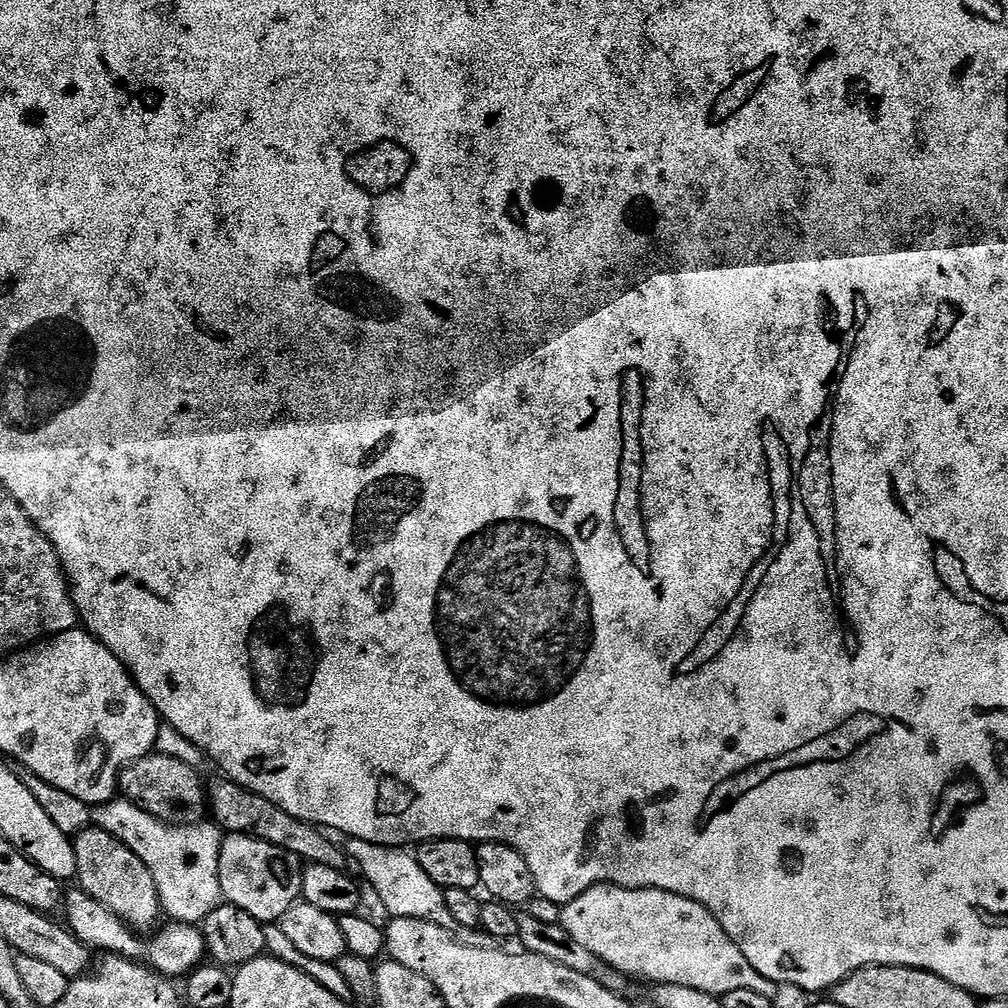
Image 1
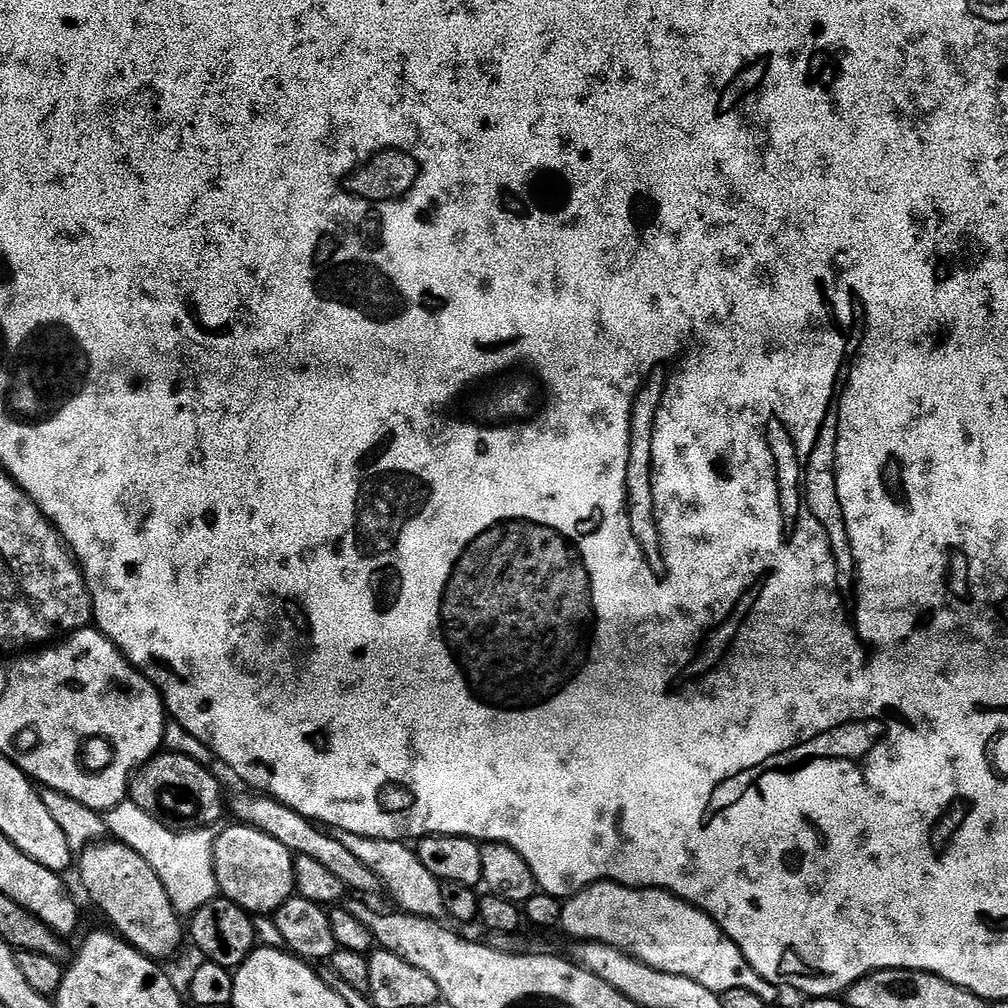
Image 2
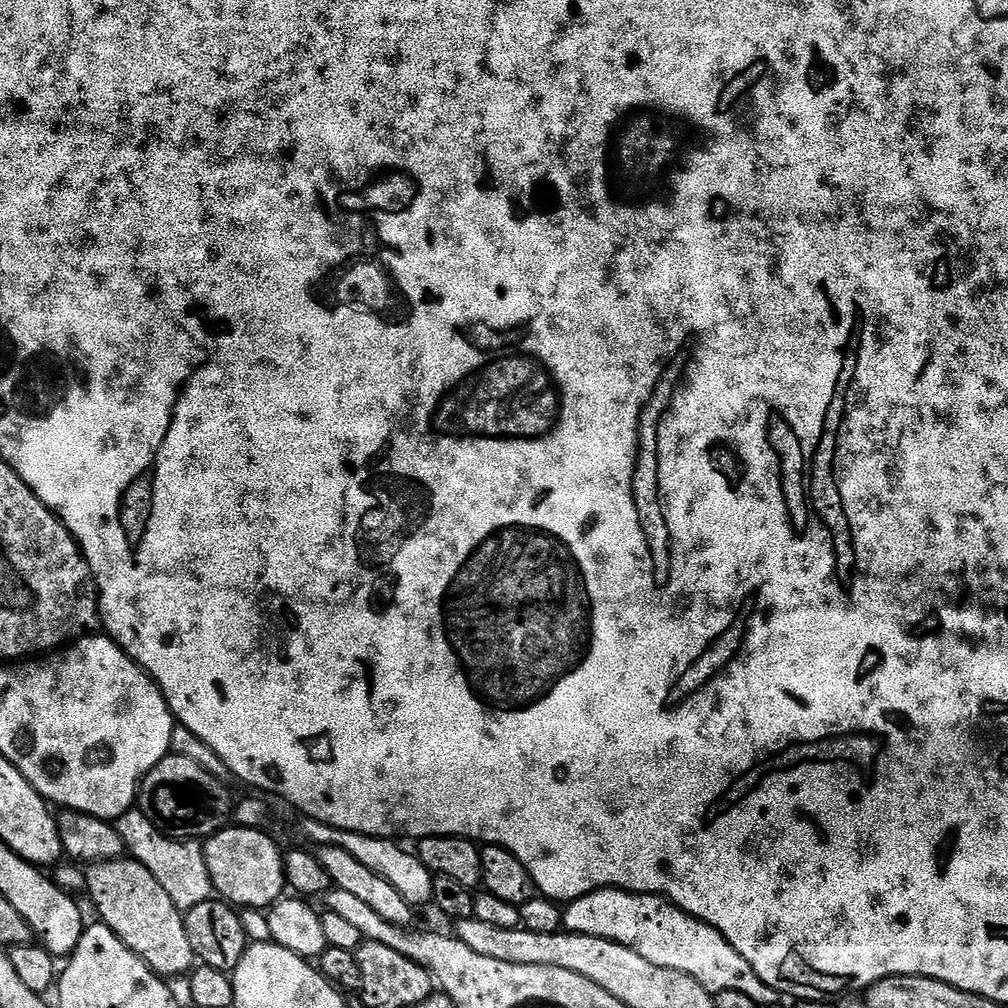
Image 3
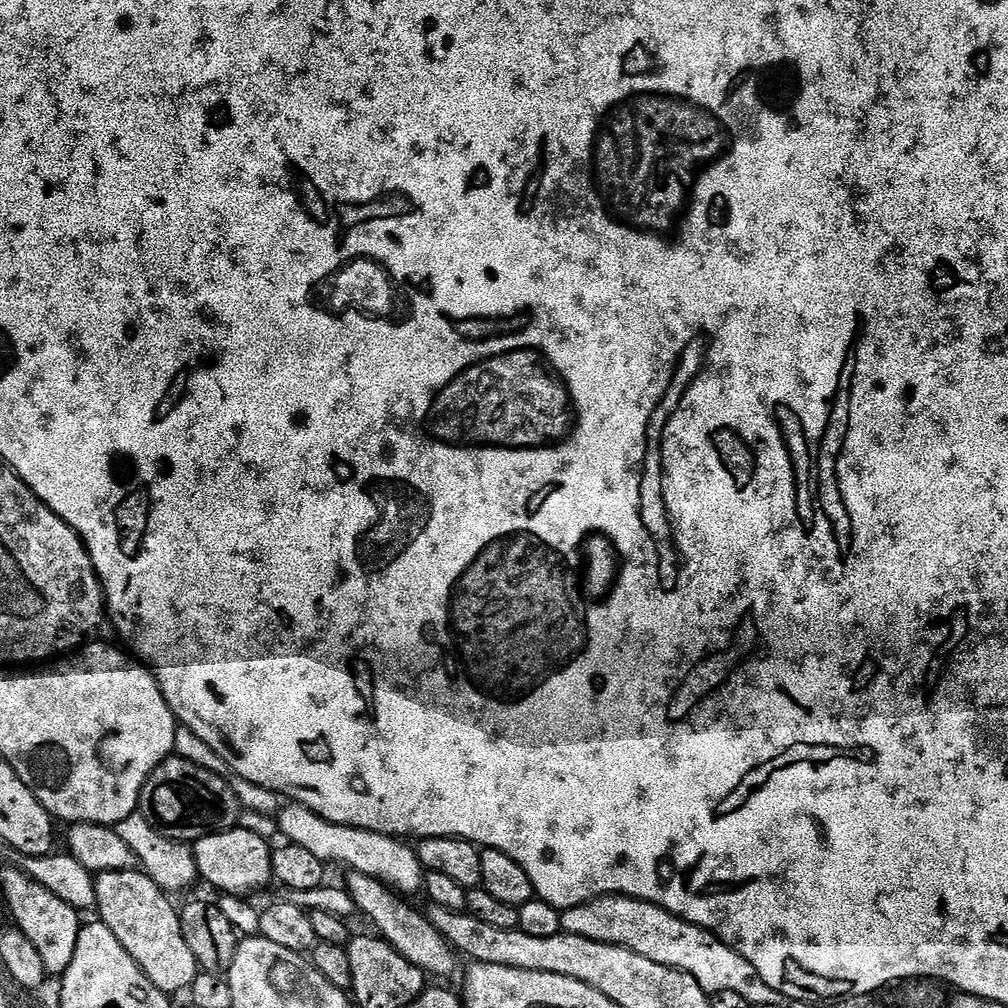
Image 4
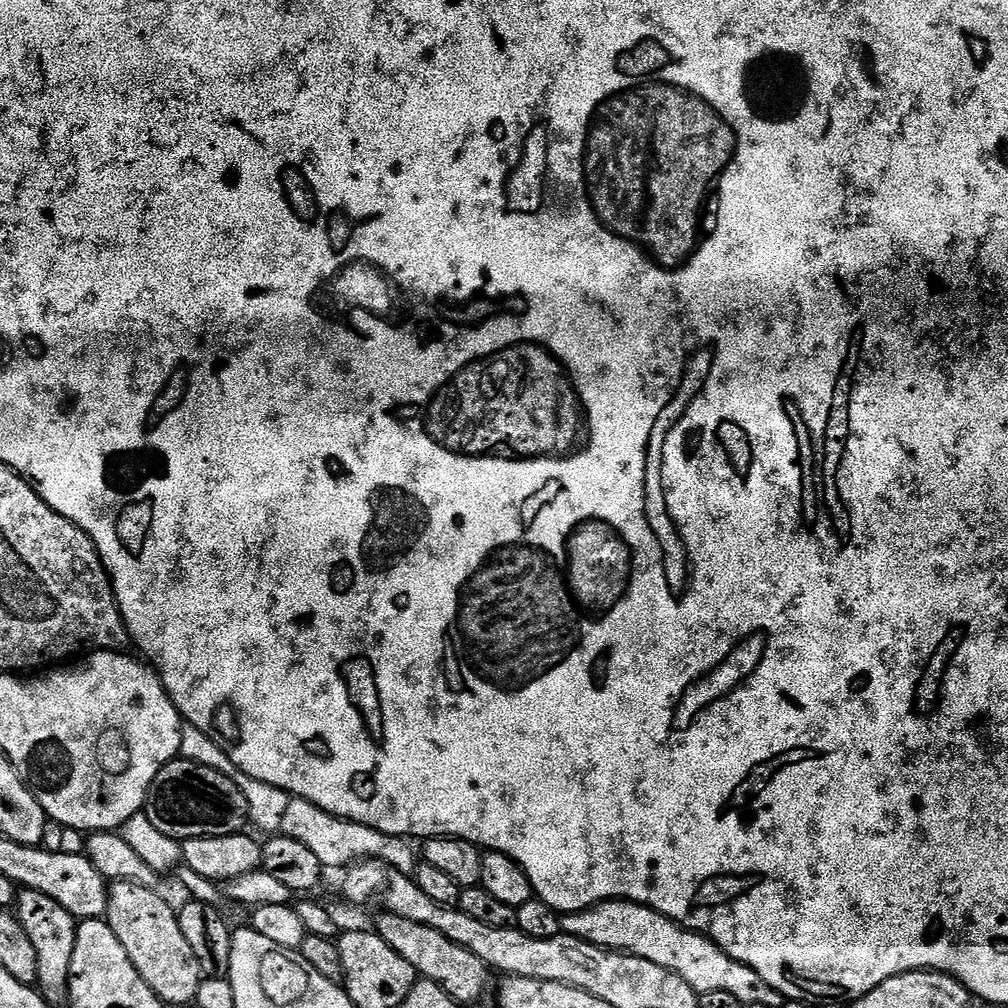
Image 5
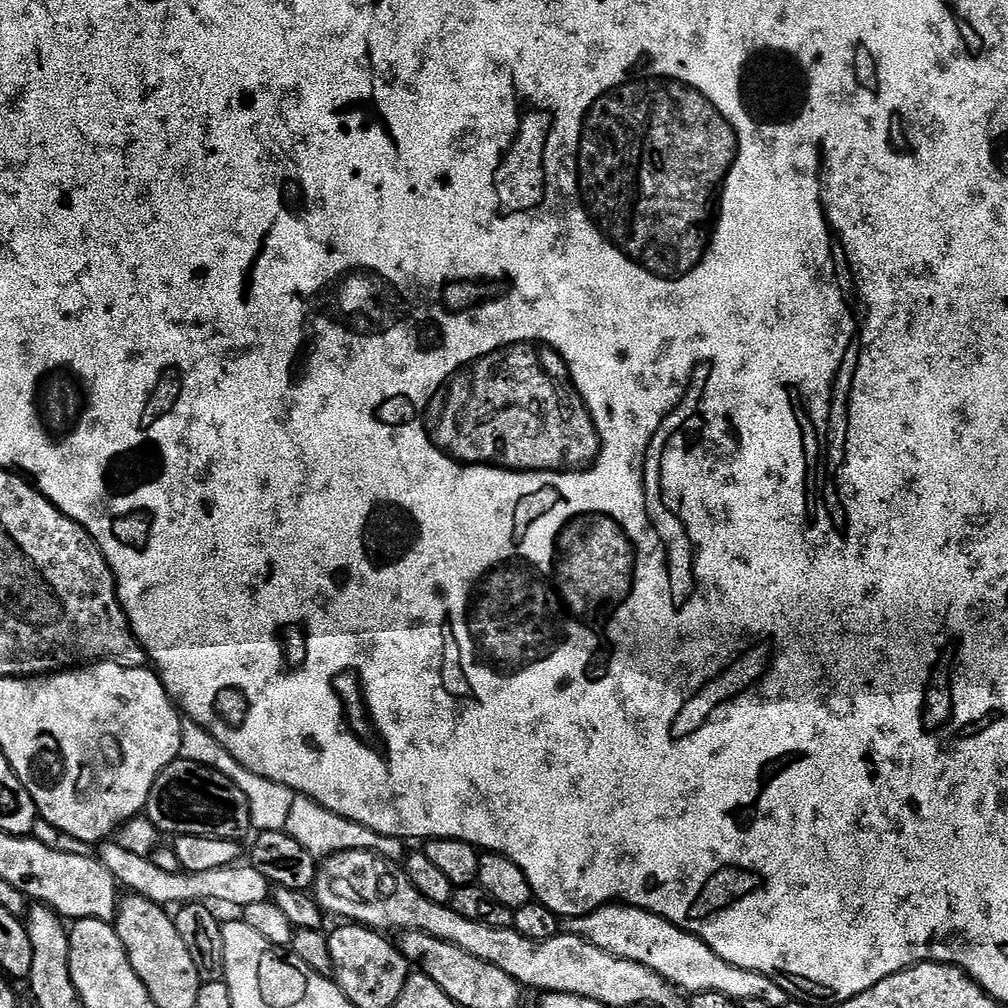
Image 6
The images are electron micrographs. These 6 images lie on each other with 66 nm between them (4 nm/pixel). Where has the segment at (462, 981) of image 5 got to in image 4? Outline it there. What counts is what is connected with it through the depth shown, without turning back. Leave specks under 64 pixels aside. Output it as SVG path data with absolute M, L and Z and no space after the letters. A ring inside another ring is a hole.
M349 871L347 875L346 887L350 898L356 904L357 913L361 917L364 915L377 928L373 929L380 939L394 950L398 950L398 954L402 954L406 962L414 962L414 966L418 966L427 975L448 978L455 974L456 960L458 961L456 949L449 944L448 939L436 929L423 911L411 908L404 901L407 899L403 895L397 894L387 884L373 876L354 871Z

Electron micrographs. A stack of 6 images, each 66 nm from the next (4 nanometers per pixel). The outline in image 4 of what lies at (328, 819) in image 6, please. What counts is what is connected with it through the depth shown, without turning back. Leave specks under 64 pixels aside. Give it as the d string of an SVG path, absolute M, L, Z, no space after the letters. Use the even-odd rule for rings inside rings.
M291 802L281 807L274 823L280 827L283 839L287 843L304 847L310 854L314 854L314 858L329 865L345 864L345 869L373 876L400 894L419 893L424 887L426 869L422 866L415 847L403 839L387 836L381 832L335 824L314 814L314 810Z

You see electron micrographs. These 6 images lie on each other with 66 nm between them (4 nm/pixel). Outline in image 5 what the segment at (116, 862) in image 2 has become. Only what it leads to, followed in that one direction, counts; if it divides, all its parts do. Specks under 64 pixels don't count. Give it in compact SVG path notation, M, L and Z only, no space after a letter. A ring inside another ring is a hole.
M115 881L108 889L106 922L114 930L114 938L122 942L134 970L142 974L142 982L154 990L164 1005L189 1004L195 1001L202 979L200 963L190 950L190 942L182 938L177 909L171 908L156 888L138 886L134 882Z

